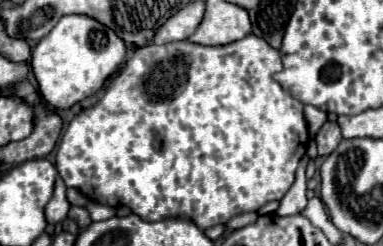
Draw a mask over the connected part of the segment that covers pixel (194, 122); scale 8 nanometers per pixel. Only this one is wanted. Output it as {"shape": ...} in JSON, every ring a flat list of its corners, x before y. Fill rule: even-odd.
{"shape":[[247,34,245,38,225,44,225,46,201,46,201,44,183,40,183,42,169,42,163,46,149,44,149,46,137,48,135,54,117,72,113,82,105,90,103,98,91,108,81,110,71,120,57,150,57,162,55,162,57,172,63,178,67,188,77,188,89,200,105,204,105,206,129,206,137,216,151,222,163,220,169,216,181,216,181,218,193,220,201,230,207,230,215,224,229,222,237,214,257,212,263,204,271,200,281,200,285,192,291,188,295,180,295,168,301,156,307,152,307,142,309,142,307,122,303,118,303,104,295,100,287,90,283,90,279,82,273,80,273,74,279,72,281,68,283,66,281,66,279,50,271,48,263,38,255,34]]}

